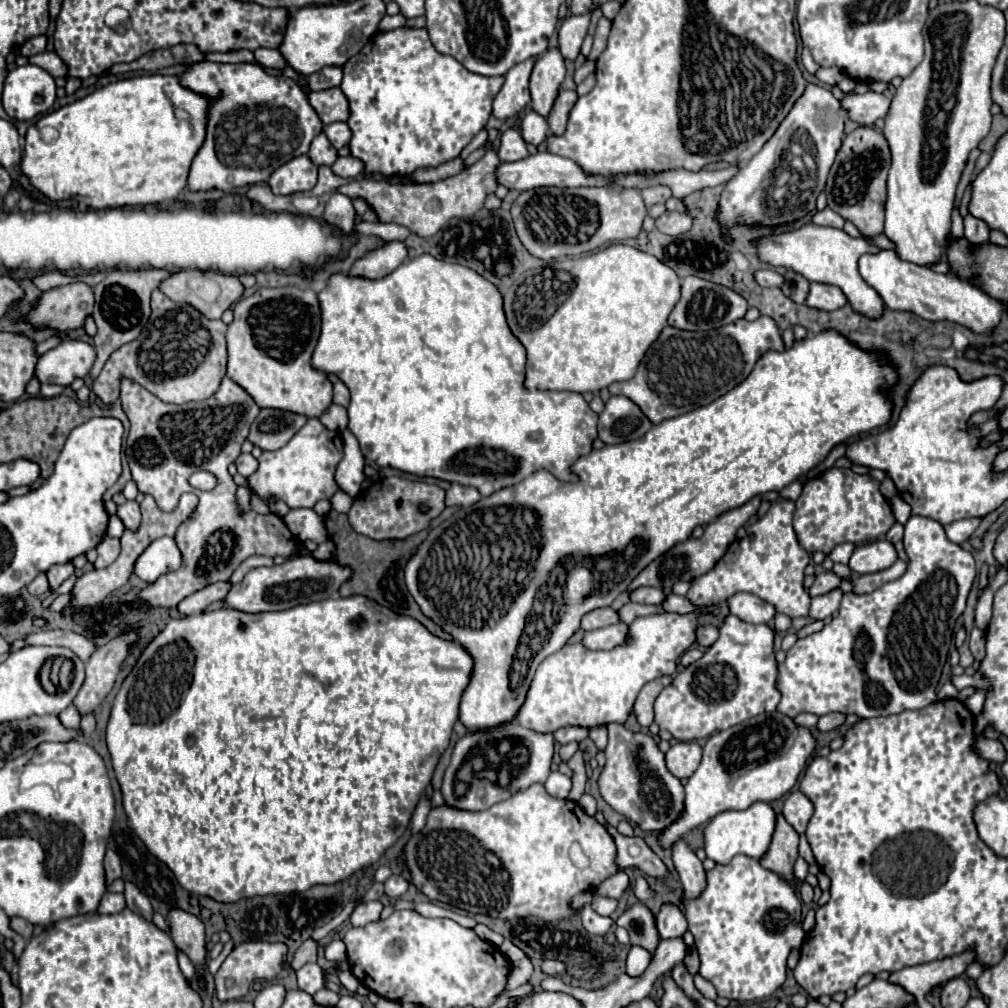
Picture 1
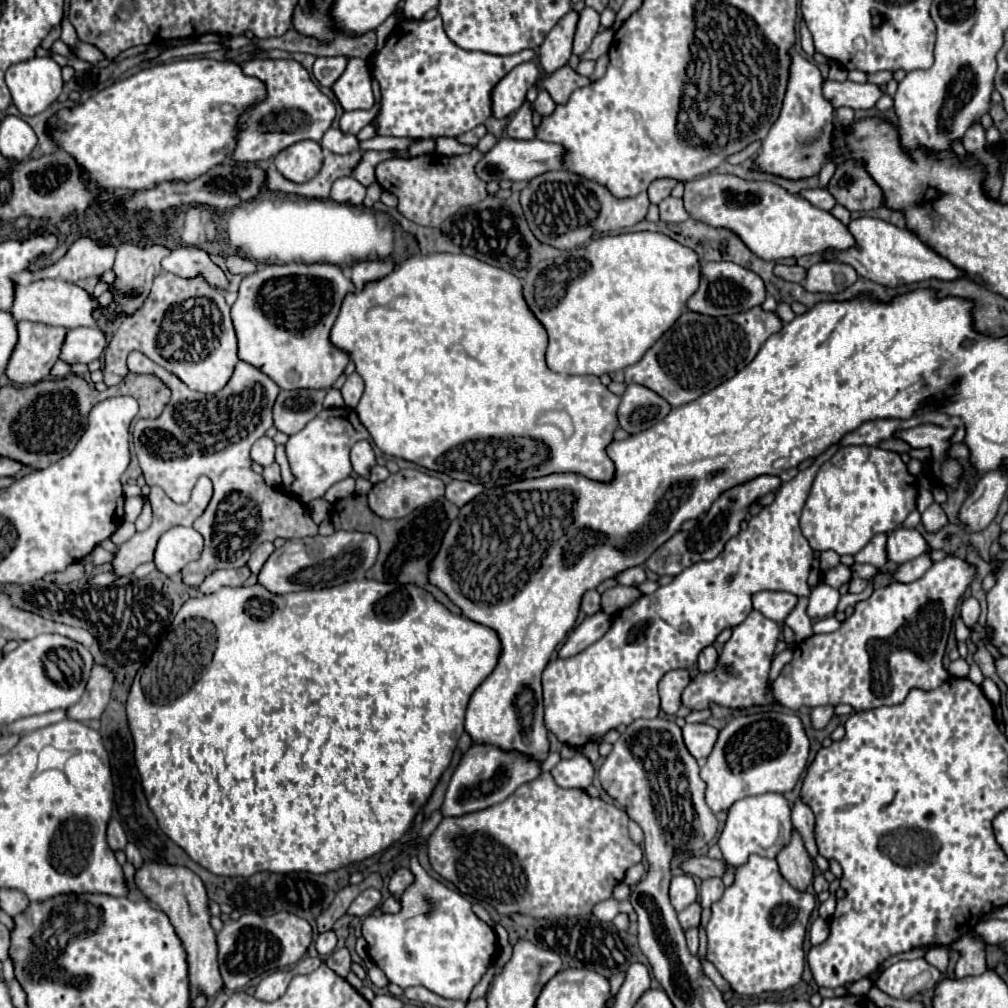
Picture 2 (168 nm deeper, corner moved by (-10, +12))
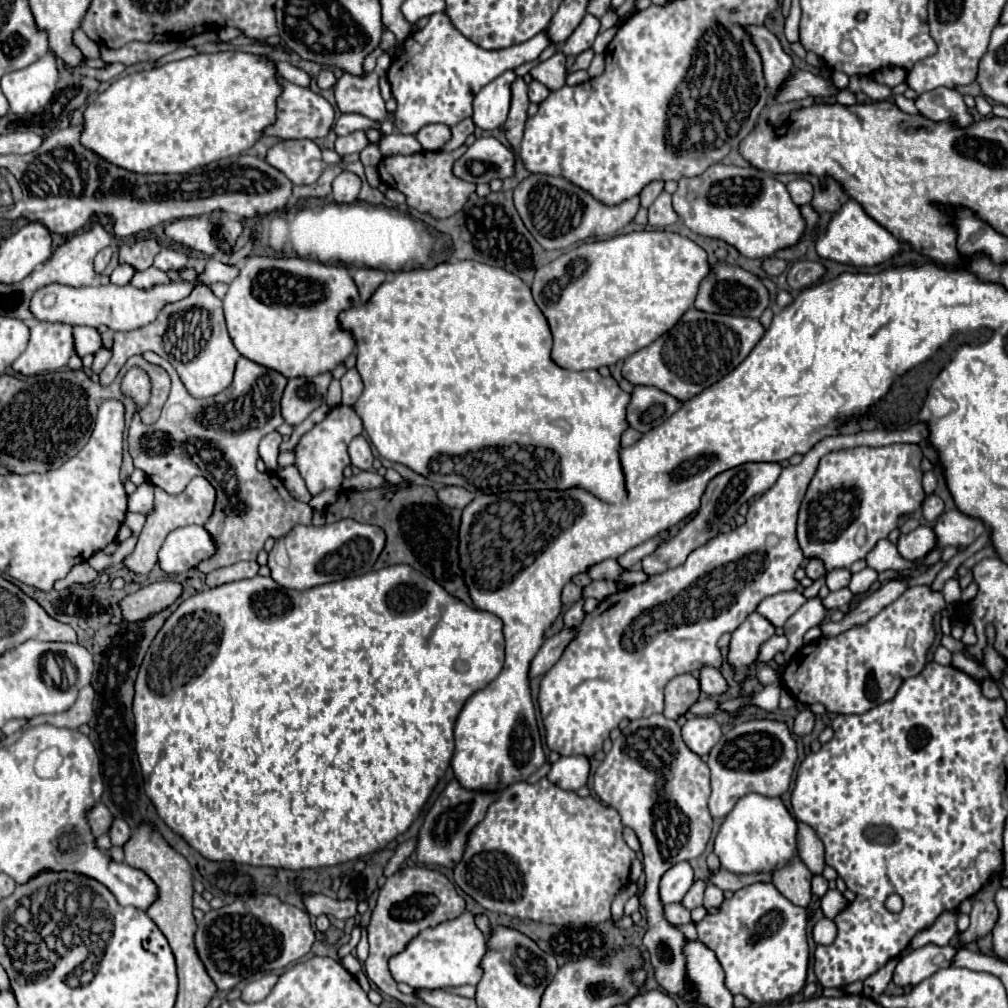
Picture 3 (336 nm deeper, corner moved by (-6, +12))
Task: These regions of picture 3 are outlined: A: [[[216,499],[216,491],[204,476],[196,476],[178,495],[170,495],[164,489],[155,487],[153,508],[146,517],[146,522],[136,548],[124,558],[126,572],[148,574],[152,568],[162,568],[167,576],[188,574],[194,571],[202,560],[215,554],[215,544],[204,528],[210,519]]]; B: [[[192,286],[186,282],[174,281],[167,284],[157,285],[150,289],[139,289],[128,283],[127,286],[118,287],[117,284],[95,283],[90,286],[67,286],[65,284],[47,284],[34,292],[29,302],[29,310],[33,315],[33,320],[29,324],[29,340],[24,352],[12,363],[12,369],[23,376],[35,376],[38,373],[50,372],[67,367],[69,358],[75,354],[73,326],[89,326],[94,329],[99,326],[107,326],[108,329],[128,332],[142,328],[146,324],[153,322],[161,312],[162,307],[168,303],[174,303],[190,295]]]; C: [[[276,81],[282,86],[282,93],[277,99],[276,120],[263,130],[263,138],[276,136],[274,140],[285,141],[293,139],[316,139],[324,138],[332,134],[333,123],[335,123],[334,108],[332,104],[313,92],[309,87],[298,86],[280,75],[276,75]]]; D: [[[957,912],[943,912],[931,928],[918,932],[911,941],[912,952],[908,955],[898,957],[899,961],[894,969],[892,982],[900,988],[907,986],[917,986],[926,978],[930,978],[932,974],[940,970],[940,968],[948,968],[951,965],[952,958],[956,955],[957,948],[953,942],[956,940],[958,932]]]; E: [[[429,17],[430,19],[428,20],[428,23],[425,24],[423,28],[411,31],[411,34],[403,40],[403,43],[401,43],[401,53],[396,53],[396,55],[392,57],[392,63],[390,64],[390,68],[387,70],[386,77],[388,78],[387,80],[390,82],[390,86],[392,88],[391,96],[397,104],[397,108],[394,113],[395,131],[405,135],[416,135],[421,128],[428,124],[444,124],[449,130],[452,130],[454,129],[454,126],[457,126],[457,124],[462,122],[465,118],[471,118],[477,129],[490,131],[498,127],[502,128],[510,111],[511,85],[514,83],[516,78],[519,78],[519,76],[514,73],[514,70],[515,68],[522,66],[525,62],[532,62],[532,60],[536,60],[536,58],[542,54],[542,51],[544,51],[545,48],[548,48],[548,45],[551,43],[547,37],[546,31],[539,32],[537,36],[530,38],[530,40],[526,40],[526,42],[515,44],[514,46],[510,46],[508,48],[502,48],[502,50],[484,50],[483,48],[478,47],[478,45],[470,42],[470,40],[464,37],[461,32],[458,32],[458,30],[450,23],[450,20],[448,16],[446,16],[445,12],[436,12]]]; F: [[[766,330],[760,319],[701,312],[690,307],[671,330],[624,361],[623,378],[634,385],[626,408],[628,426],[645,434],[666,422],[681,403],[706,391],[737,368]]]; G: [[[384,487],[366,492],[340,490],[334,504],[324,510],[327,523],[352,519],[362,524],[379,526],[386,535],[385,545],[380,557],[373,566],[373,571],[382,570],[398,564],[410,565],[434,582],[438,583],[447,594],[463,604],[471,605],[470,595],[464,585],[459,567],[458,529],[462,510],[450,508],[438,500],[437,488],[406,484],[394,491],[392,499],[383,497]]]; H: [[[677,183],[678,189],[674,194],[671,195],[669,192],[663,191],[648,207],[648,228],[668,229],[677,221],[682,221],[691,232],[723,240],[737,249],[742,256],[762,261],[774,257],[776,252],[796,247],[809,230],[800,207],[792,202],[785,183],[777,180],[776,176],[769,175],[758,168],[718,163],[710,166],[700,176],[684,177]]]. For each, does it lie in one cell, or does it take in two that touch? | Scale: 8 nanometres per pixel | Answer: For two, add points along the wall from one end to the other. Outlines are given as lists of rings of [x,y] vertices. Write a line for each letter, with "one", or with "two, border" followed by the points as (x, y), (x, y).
A: two, border (203, 525), (190, 524), (175, 527), (163, 539), (157, 551), (157, 567)
B: two, border (33, 320), (67, 323), (72, 326)
C: one
D: two, border (952, 944), (938, 946), (934, 943), (928, 943), (913, 949)
E: two, border (513, 71), (508, 69), (502, 72), (486, 83), (475, 94), (472, 101), (471, 117)
F: two, border (634, 386), (640, 384), (657, 387), (681, 402)
G: one
H: two, border (671, 195), (673, 210), (679, 220)

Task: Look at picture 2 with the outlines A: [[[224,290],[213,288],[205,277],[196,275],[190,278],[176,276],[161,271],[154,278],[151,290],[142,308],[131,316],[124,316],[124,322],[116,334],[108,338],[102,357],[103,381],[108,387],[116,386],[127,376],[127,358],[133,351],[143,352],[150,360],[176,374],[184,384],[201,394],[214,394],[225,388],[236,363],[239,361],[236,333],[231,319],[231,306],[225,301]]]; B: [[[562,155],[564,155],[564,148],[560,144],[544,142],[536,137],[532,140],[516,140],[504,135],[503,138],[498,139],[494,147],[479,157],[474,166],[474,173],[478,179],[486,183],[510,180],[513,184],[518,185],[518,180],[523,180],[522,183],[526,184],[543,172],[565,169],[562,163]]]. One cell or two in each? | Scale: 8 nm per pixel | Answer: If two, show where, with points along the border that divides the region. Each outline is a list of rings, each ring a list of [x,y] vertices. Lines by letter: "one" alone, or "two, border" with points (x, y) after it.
A: one
B: one

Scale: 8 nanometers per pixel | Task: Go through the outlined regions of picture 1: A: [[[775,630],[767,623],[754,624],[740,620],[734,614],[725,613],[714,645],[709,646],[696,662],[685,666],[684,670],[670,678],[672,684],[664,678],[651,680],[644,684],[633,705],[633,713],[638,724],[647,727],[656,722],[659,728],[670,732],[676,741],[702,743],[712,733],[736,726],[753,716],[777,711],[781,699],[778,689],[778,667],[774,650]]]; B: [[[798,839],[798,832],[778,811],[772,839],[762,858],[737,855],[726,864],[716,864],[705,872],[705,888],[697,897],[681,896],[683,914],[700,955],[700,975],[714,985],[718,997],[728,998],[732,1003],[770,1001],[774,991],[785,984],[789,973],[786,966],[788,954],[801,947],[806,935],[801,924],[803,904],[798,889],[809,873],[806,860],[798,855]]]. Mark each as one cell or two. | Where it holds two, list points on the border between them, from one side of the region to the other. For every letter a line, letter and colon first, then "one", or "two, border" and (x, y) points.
A: two, border (666, 683), (653, 702), (653, 721)
B: two, border (799, 857), (793, 863), (792, 876), (789, 879), (768, 869), (759, 859)

